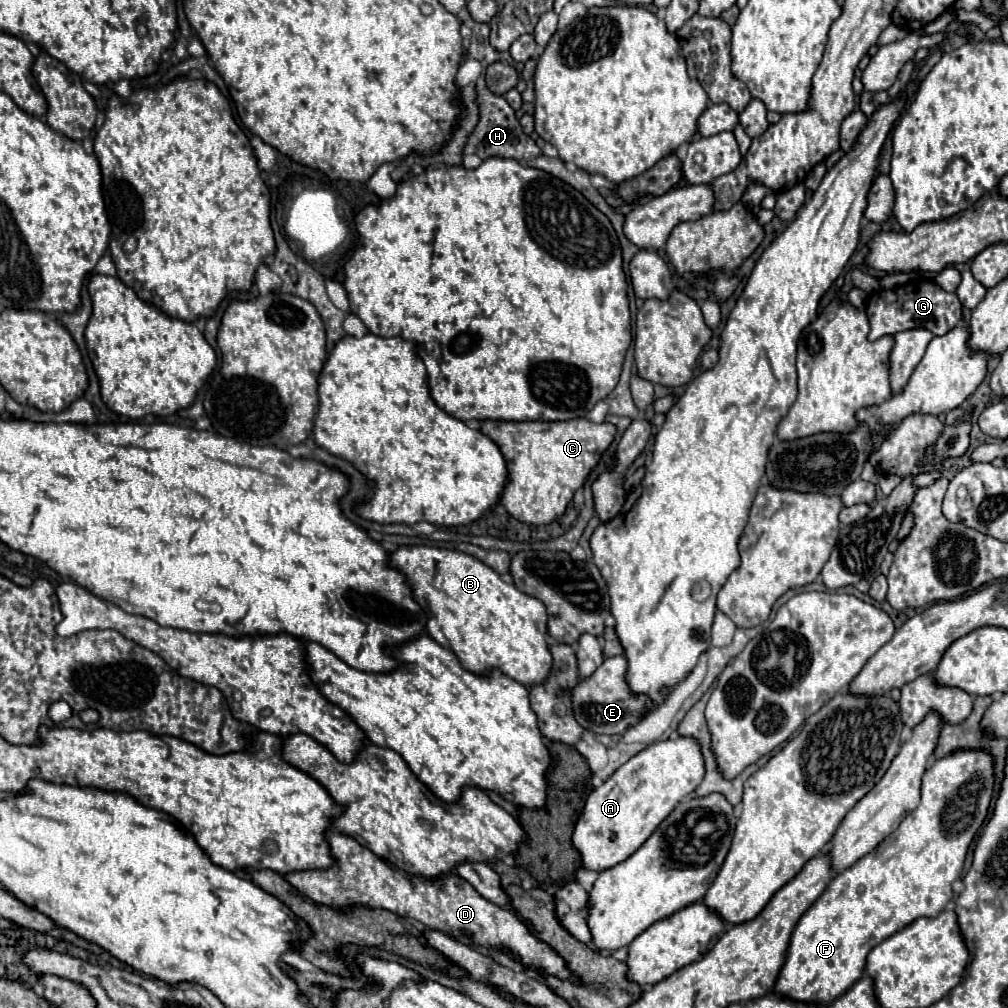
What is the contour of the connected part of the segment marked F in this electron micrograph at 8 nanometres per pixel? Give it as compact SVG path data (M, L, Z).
M953 751L951 755L931 763L923 775L923 793L917 809L909 813L875 851L833 877L823 895L803 913L791 935L785 963L775 981L775 995L825 1007L863 977L865 957L875 945L905 929L919 917L937 917L945 909L945 905L953 899L951 883L961 875L969 843L987 817L993 795L991 775L993 757L983 751Z

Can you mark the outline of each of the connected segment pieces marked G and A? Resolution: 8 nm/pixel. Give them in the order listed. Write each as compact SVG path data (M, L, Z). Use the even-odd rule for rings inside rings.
M919 279L895 289L877 291L869 295L865 313L871 323L869 341L877 341L885 335L897 335L909 329L927 329L933 335L941 337L941 335L947 335L963 321L963 305L957 299L957 295L951 291L945 291L939 283L927 281L927 279Z
M675 737L659 741L631 757L601 787L593 789L575 823L573 845L579 849L583 869L607 871L631 857L675 805L701 783L703 757L695 739Z

